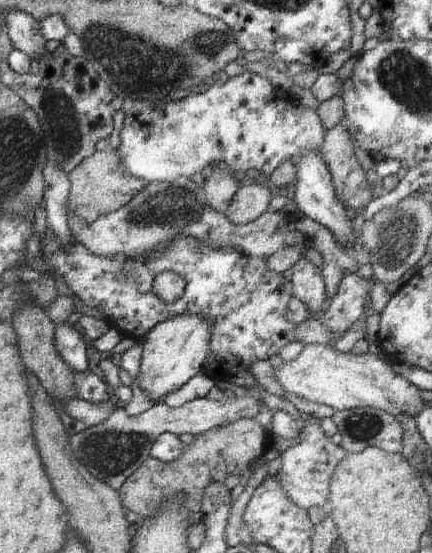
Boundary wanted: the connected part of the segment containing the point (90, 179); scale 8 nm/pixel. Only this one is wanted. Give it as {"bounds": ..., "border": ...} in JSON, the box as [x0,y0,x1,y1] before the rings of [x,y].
{"bounds":[67,148,148,224],"border":[[[108,148],[101,152],[95,151],[67,175],[71,183],[67,207],[69,215],[74,214],[85,224],[92,223],[102,217],[102,214],[117,212],[148,185],[146,180],[134,177],[121,168],[122,160],[118,150]]]}

